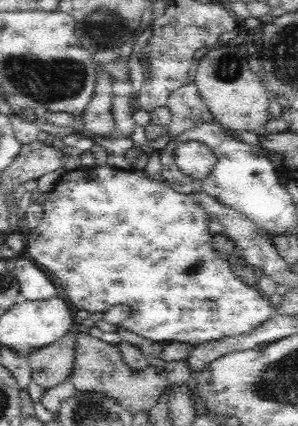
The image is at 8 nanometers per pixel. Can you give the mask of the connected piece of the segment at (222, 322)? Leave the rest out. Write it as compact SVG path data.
M96 166L93 169L83 167L80 170L66 173L58 181L56 187L44 196L43 219L28 234L25 246L32 260L54 278L62 296L70 305L76 307L76 311L89 311L93 314L93 317L98 318L107 312L109 307L124 305L129 307L131 313L122 322L121 328L151 341L191 343L195 347L205 343L205 341L243 335L243 333L253 331L255 327L259 327L271 315L275 315L275 306L270 303L269 299L260 291L242 283L231 270L227 257L223 257L215 251L212 244L213 233L207 229L208 222L205 212L197 205L197 202L192 198L192 194L175 191L162 177L156 180L145 178L142 170L128 172L113 170L107 166Z

